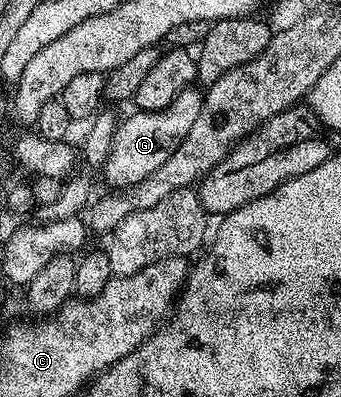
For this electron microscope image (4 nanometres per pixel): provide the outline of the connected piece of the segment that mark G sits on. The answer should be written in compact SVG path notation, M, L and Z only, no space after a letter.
M196 87L183 90L171 106L155 112L134 111L134 116L129 116L120 121L111 142L111 150L107 154L103 165L105 180L110 184L110 189L124 190L135 187L143 178L155 173L163 162L170 158L172 152L179 146L181 140L190 133L194 121L198 120L199 110L203 101L202 93Z

